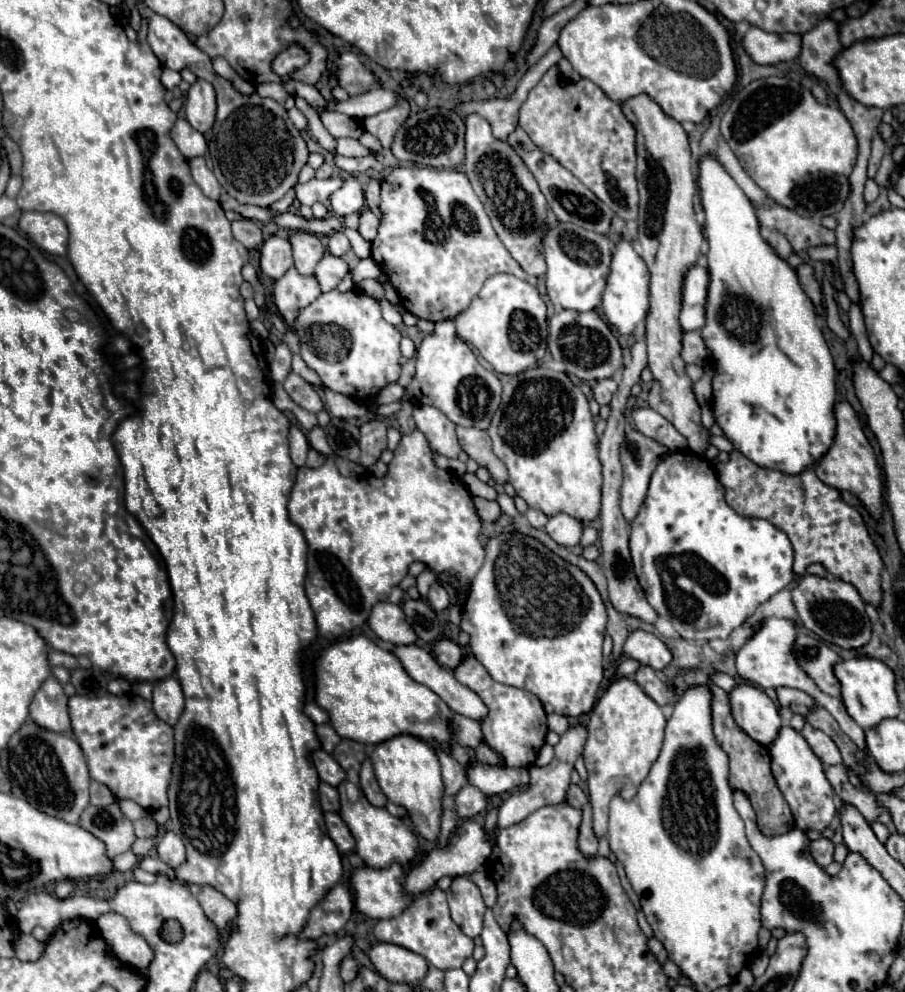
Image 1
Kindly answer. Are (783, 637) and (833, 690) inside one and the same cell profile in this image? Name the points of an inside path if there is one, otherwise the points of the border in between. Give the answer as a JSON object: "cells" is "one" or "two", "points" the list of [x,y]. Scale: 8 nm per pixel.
{"cells":"two","points":[[798,631],[792,653],[799,668],[802,668],[803,672],[806,672],[807,676],[814,680],[814,683],[821,692],[829,696],[840,697]]}

